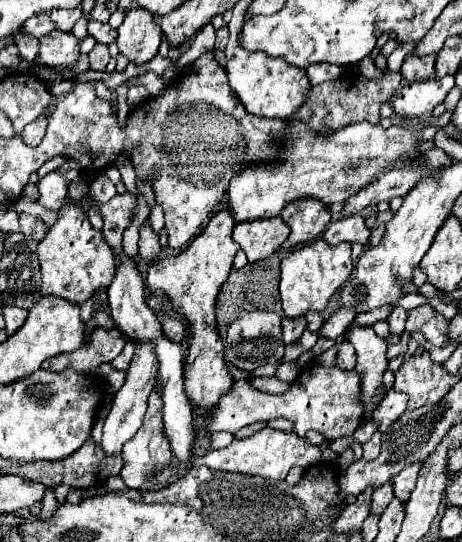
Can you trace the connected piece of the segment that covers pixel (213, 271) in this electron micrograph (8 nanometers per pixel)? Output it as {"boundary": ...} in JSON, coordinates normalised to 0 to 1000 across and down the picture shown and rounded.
{"boundary":[[[494,387],[472,391],[468,399],[459,399],[442,428],[424,435],[398,465],[325,487],[320,517],[316,517],[329,539],[355,535],[377,572],[394,579],[411,598],[411,616],[403,627],[407,661],[398,668],[398,697],[403,697],[403,727],[411,731],[420,745],[420,786],[429,797],[429,815],[420,819],[424,841],[437,841],[455,830],[455,804],[437,797],[429,768],[455,760],[455,753],[472,745],[472,734],[506,705],[494,679],[485,675],[485,653],[481,653],[485,627],[476,624],[472,605],[468,605],[468,546],[476,539],[476,528],[489,520],[506,472],[519,458],[502,443],[502,421],[506,421],[506,406],[498,402],[498,391]]]}

